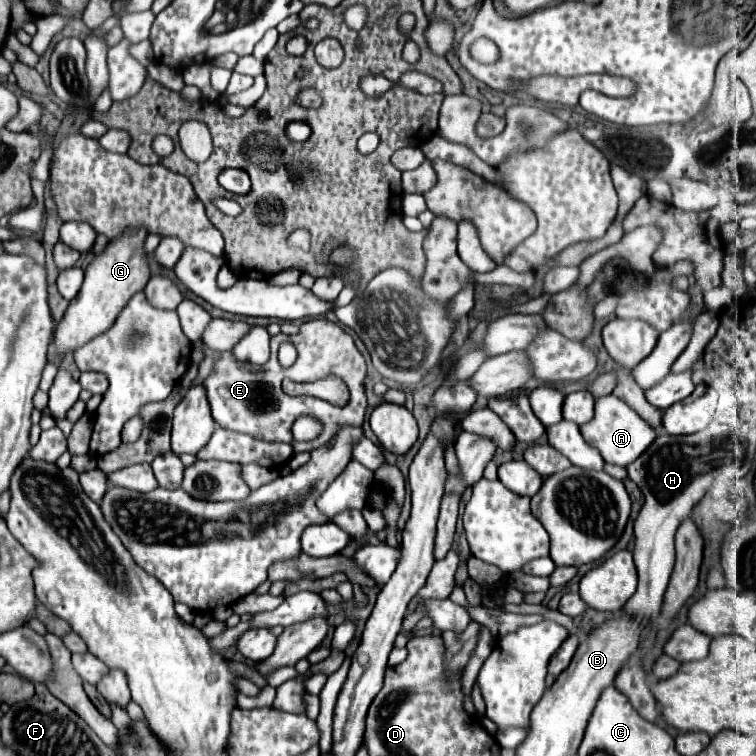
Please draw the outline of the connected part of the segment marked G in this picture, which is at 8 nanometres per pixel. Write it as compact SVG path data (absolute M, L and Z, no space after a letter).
M126 232L122 240L110 240L104 252L100 256L94 256L94 260L84 272L84 284L78 296L70 302L64 318L56 324L54 360L62 360L66 354L76 352L94 336L110 330L110 326L114 324L122 308L128 304L128 300L136 292L144 290L146 282L150 280L148 260L144 254L144 240L146 232Z

